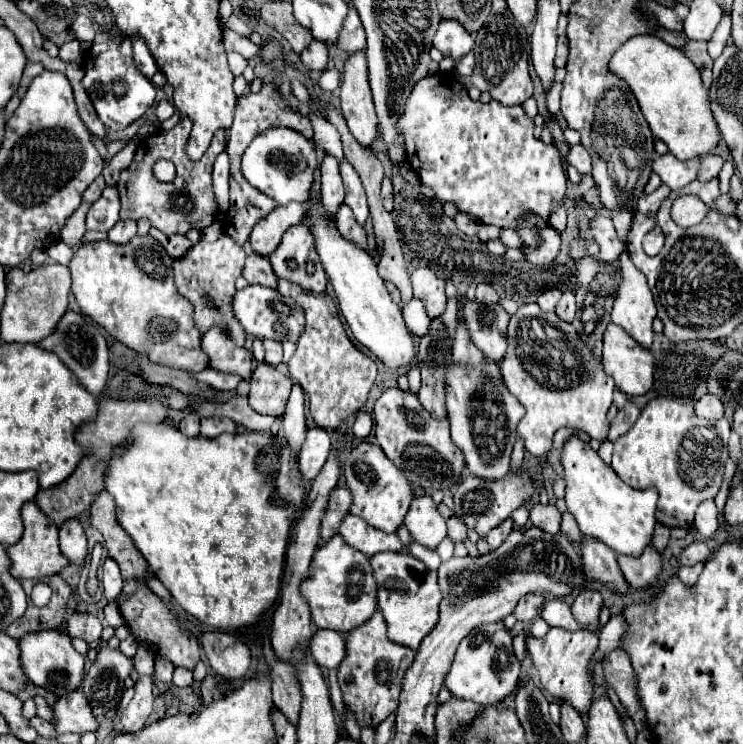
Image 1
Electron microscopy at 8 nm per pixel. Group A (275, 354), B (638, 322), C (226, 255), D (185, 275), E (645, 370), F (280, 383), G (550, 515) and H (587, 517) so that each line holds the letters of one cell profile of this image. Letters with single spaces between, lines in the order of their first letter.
A
B
C D
E
F
G
H

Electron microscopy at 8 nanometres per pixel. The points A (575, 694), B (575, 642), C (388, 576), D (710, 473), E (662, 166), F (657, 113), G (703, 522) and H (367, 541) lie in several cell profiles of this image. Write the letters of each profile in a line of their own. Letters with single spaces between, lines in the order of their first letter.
A B
C
D
E
F
G
H

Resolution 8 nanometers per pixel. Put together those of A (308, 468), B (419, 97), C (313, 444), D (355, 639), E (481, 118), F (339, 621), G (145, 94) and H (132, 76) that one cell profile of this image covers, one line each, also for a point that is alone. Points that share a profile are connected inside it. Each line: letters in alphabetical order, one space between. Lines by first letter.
A C
B E
D
F
G H

